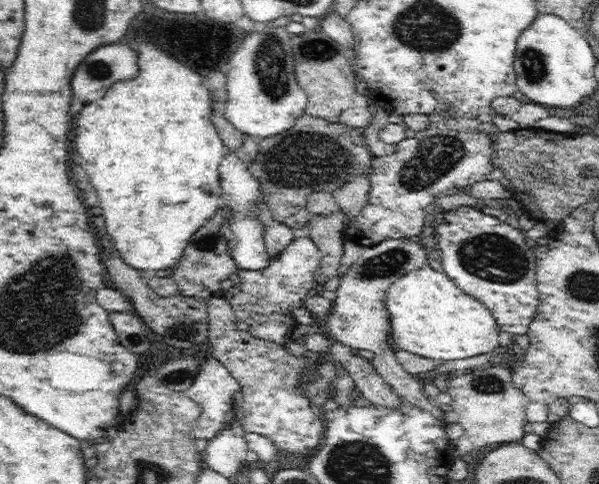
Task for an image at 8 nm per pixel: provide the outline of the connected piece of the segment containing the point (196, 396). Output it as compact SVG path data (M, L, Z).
M207 357L200 364L200 370L185 393L199 405L201 416L194 426L195 439L214 439L230 422L234 421L235 391L240 391L239 382L227 371L227 368L215 358Z

